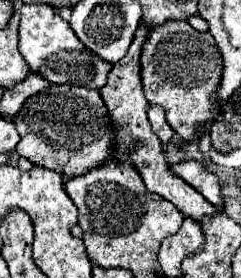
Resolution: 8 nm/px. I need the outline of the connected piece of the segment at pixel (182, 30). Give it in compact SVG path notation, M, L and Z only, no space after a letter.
M167 21L167 25L153 27L147 37L147 43L143 45L141 79L143 79L145 97L151 105L165 107L167 123L181 137L183 145L191 143L197 137L199 127L209 127L213 121L221 117L221 105L217 105L217 101L211 99L211 95L221 85L221 73L223 73L223 57L219 53L215 39L209 33L195 31L187 21Z

